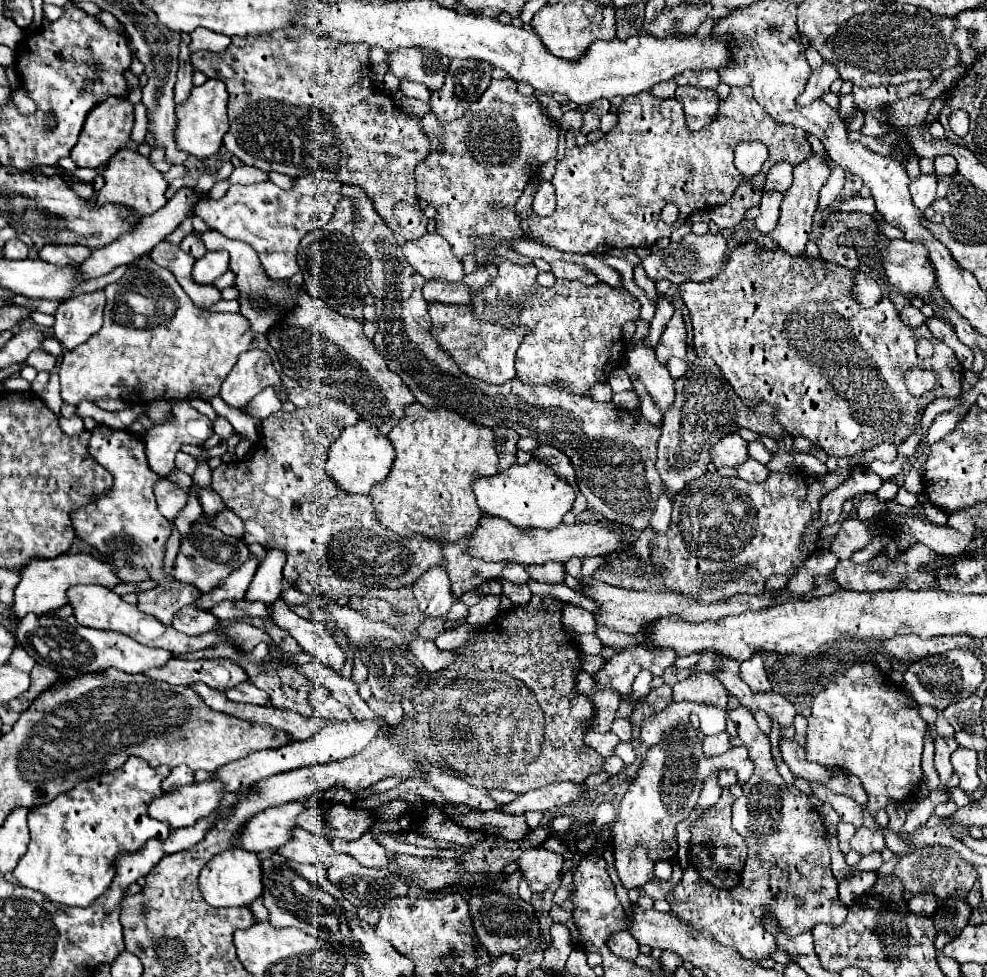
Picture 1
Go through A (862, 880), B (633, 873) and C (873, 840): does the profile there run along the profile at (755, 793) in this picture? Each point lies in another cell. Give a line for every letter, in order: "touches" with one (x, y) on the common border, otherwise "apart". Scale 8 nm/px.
A: touches (839, 897)
B: touches (750, 761)
C: apart

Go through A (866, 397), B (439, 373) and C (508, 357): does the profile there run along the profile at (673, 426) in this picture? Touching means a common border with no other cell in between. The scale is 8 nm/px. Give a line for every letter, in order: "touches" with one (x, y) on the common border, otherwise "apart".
A: touches (741, 398)
B: touches (656, 456)
C: apart

